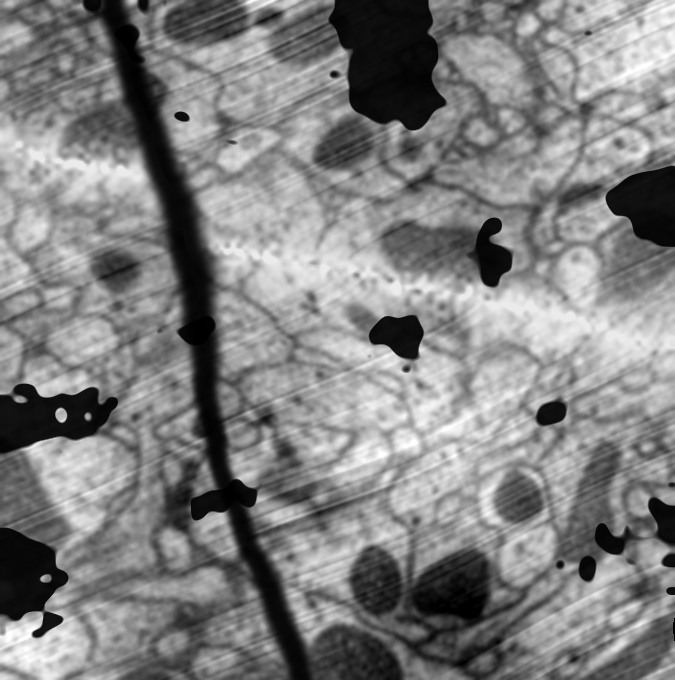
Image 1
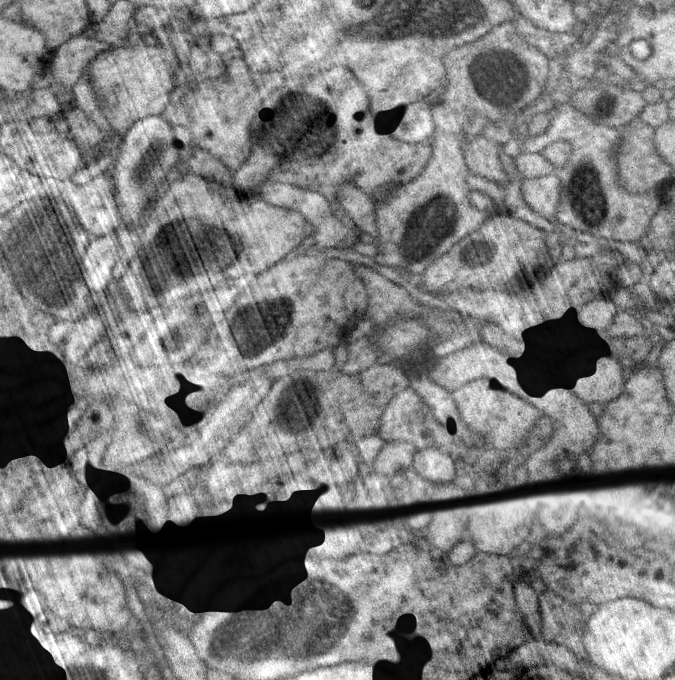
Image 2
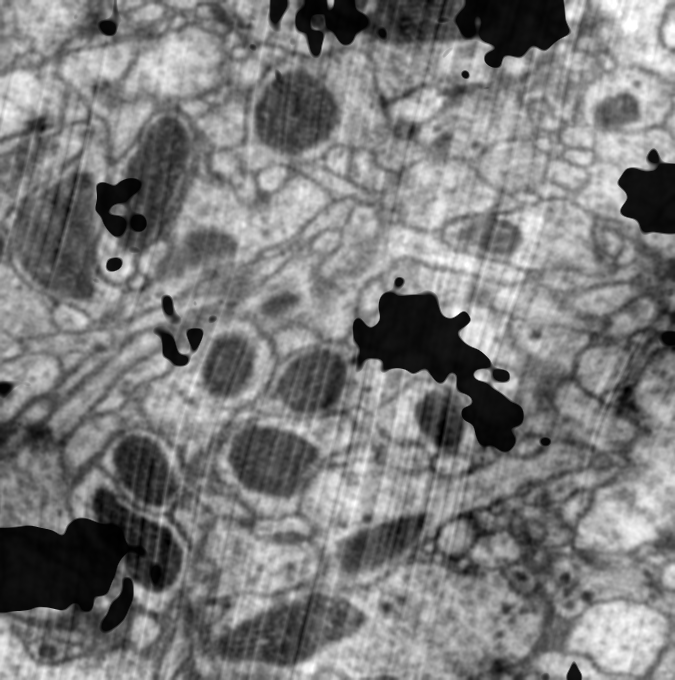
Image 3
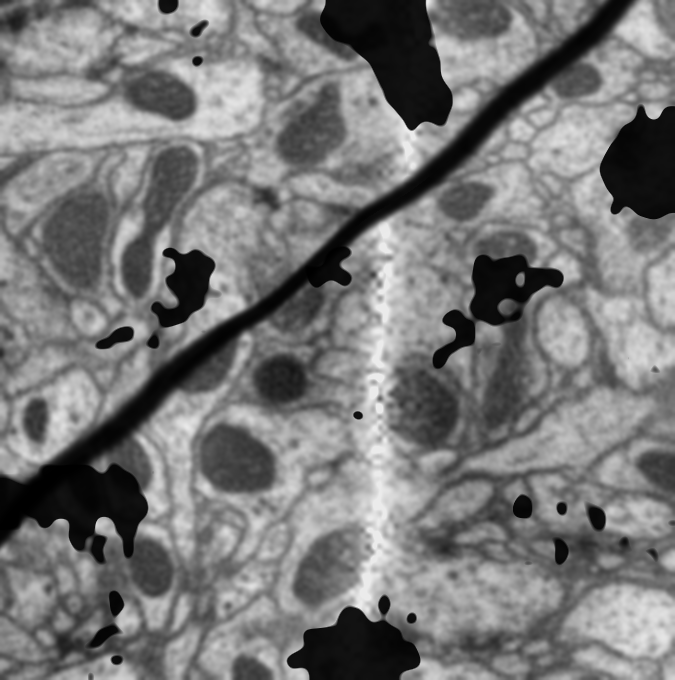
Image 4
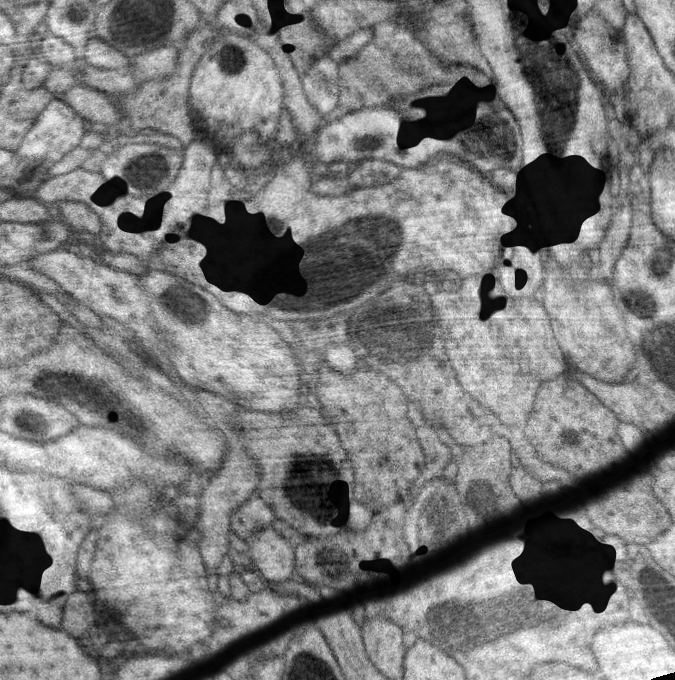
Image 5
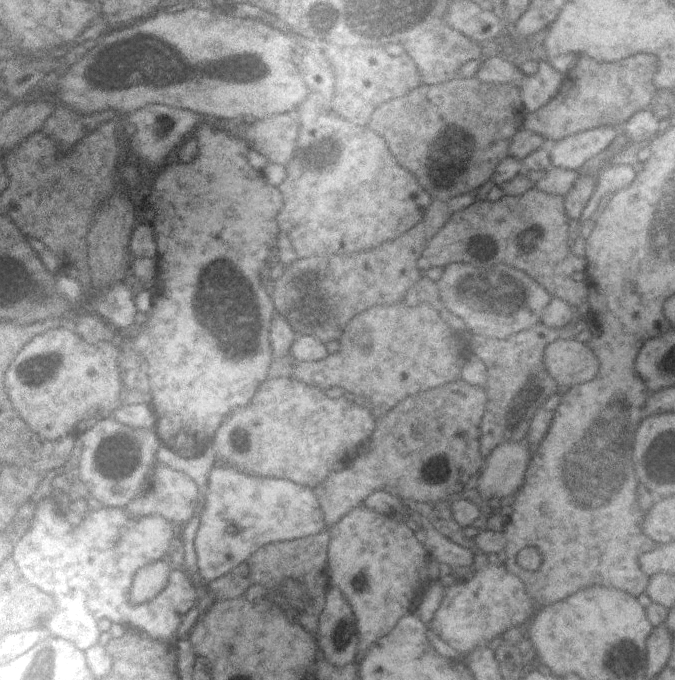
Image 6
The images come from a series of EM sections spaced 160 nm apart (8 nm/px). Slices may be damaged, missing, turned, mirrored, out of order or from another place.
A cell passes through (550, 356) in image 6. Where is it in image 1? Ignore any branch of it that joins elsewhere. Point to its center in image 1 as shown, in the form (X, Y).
(83, 342)

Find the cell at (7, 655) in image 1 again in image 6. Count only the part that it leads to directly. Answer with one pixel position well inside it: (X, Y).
(601, 633)

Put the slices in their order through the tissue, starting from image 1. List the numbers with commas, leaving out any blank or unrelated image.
1, 2, 3, 4, 5, 6

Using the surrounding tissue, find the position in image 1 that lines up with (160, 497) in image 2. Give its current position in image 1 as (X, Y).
(474, 477)

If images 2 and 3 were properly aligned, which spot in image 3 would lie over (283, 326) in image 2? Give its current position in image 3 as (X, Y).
(298, 310)

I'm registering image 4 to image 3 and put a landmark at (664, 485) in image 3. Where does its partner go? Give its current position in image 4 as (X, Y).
(673, 479)

